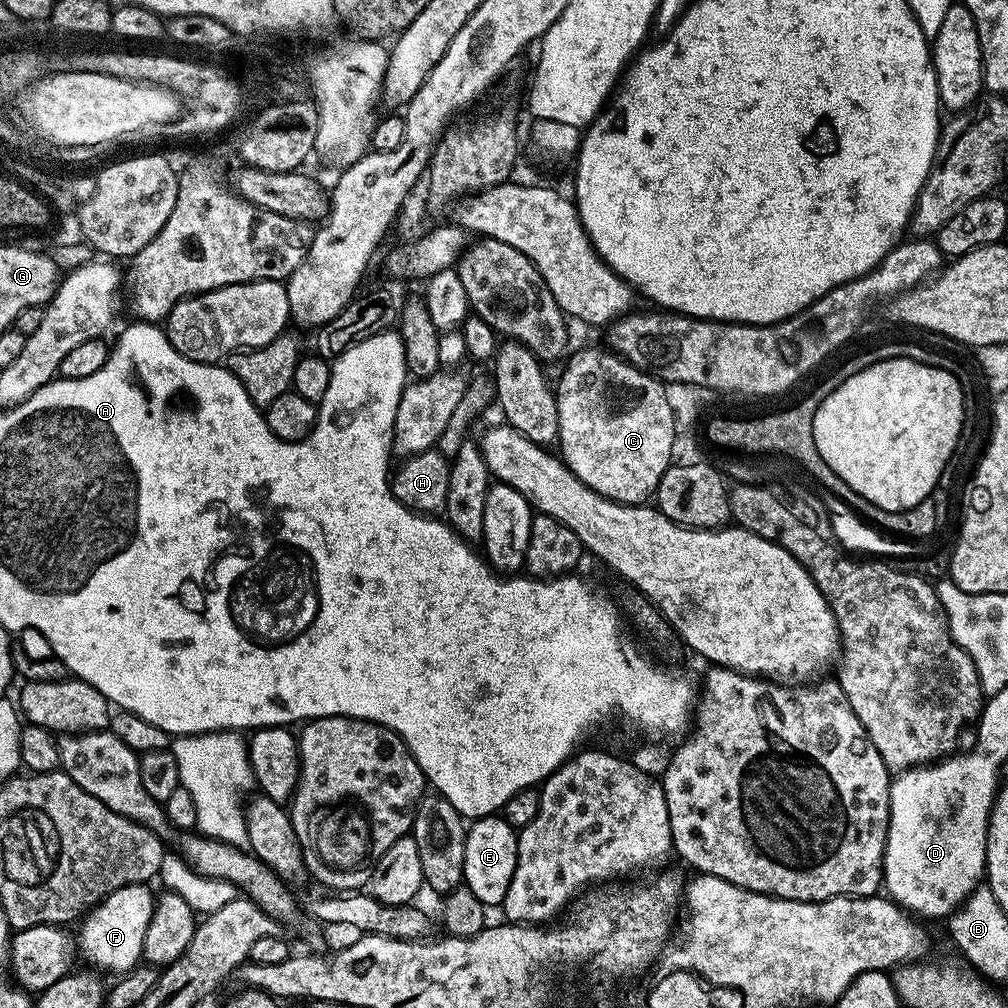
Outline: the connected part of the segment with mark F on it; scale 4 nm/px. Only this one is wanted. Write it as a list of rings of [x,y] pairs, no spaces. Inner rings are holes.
[[[131,884],[114,890],[83,917],[78,936],[78,952],[93,969],[105,968],[108,972],[131,972],[141,963],[146,942],[146,926],[150,926],[156,912],[156,896],[148,884]]]

